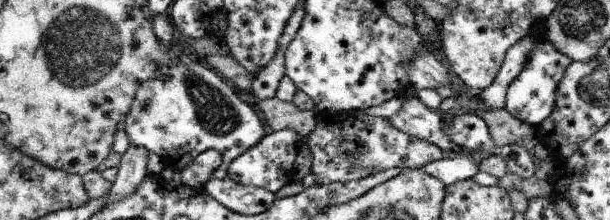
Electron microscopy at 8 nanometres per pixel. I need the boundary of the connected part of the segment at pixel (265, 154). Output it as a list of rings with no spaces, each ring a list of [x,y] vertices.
[[[283,129],[267,134],[254,148],[248,149],[231,161],[227,167],[227,177],[241,185],[255,185],[277,193],[283,185],[294,181],[295,161],[298,153],[299,135],[295,129]]]

